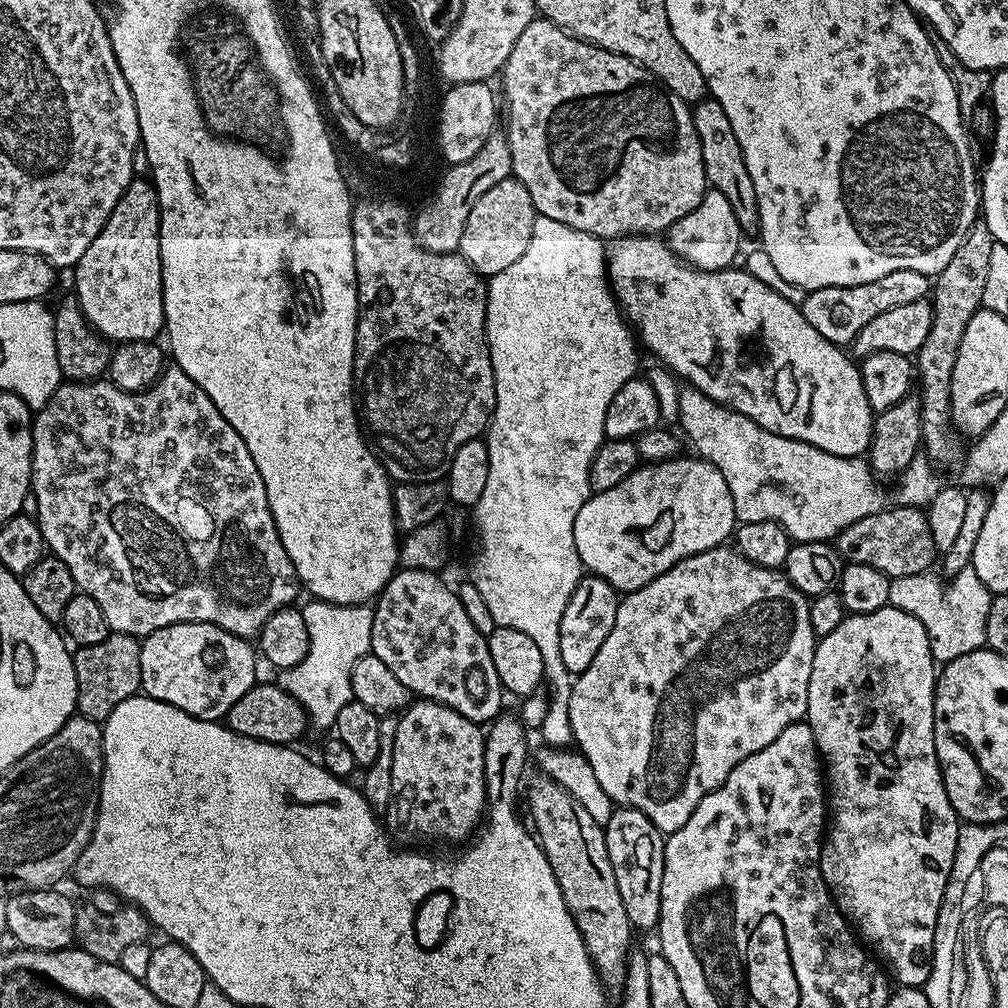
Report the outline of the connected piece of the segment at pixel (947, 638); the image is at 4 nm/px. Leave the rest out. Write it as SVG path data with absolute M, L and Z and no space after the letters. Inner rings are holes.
M971 565L963 567L956 576L951 577L948 588L932 575L927 572L891 579L888 602L891 607L910 613L922 622L927 630L933 661L945 664L987 645L986 620L989 618L993 593L981 582Z

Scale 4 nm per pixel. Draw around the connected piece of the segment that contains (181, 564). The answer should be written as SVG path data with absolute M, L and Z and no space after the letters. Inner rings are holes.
M175 366L165 367L155 384L139 391L129 392L119 388L107 378L91 382L64 382L56 393L46 402L44 408L35 413L32 425L32 483L31 495L36 496L35 519L44 535L47 551L66 562L74 578L77 589L85 592L98 606L106 618L112 632L121 632L127 636L143 638L154 630L171 624L184 624L187 620L200 620L203 624L216 624L235 636L245 638L259 637L264 623L281 608L289 607L296 596L298 581L296 571L278 538L276 523L266 498L266 486L246 442L222 418L218 406L196 385L186 373ZM252 596L264 596L264 604L257 608L244 608L251 602Z

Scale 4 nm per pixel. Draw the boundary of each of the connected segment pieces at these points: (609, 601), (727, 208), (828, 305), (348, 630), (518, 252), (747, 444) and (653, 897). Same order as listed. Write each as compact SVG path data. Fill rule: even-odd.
M581 575L578 586L574 586L574 594L570 594L570 602L566 602L566 614L562 614L560 627L560 645L562 646L562 662L566 670L579 674L594 662L594 654L606 642L606 634L614 627L614 618L618 614L621 597L614 586L600 576Z
M711 190L704 193L702 202L698 202L698 206L690 210L690 214L671 224L666 233L666 243L672 253L685 264L703 272L720 272L729 267L735 261L732 259L740 248L740 239L742 233L738 218L734 218L734 209L731 208L729 200Z
M894 270L894 274L874 278L874 282L862 282L858 286L830 286L808 292L798 307L806 322L810 322L822 338L832 344L848 346L866 322L878 318L878 314L886 314L886 310L894 310L894 306L906 306L925 299L929 292L929 277L918 274L918 270Z
M312 600L302 608L304 621L306 622L306 634L308 635L308 649L306 658L298 662L298 666L283 669L279 673L278 683L281 688L292 696L304 708L311 727L331 729L336 723L338 713L342 706L346 706L354 698L352 694L352 671L354 662L358 658L369 655L372 650L370 642L370 630L372 629L372 608L364 605L364 602L352 602L356 604L331 604L328 600Z
M511 176L486 190L471 207L458 252L481 276L491 278L522 258L534 230L536 207L529 191Z
M691 386L680 388L678 410L678 424L684 427L686 440L688 435L689 442L696 447L695 455L699 459L709 460L722 474L722 478L726 478L726 486L730 486L730 498L734 498L734 514L740 524L774 522L788 531L793 541L802 544L819 540L832 542L838 533L846 530L846 526L858 522L858 518L866 518L885 507L886 501L876 485L877 477L867 459L826 454L818 450L818 446L774 434L758 426L758 422L746 418L746 414L738 414L732 408L714 402Z
M617 807L612 813L610 822L603 825L606 838L606 854L610 854L610 866L614 866L614 882L618 882L618 894L622 894L622 906L626 906L626 918L630 918L633 929L655 929L660 923L662 906L662 874L664 873L665 837L637 808Z

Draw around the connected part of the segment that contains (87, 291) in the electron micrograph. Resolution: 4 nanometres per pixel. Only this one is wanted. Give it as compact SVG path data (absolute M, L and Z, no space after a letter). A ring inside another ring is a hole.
M134 178L128 189L118 198L118 206L102 226L98 238L90 242L86 254L74 266L76 293L74 299L80 305L88 323L109 342L142 340L152 342L165 331L164 279L160 257L160 203L156 197L156 185L148 178Z

